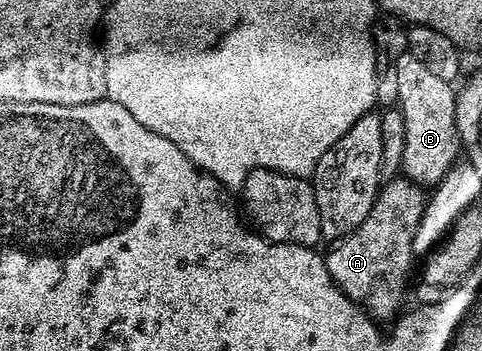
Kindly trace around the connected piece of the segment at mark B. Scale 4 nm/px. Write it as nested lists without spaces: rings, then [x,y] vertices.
[[[404,54],[397,57],[393,61],[393,71],[397,82],[395,98],[405,126],[402,175],[412,184],[437,185],[457,163],[457,153],[461,148],[455,129],[456,89],[452,82],[433,74],[422,55]]]

